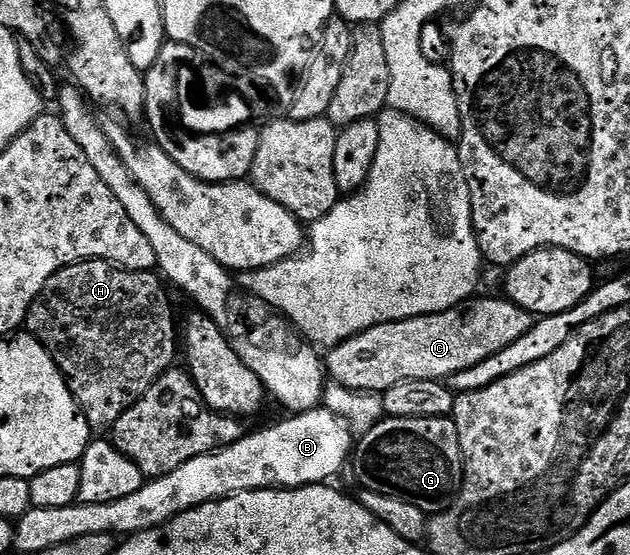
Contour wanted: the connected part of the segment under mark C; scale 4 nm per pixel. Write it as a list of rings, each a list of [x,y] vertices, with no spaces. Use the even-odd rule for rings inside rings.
[[[479,297],[469,299],[464,304],[456,305],[441,313],[431,313],[421,317],[375,325],[342,343],[338,343],[334,348],[327,350],[327,376],[332,381],[342,383],[342,387],[382,395],[387,389],[398,383],[444,381],[458,375],[458,371],[466,371],[466,367],[474,367],[474,363],[482,363],[482,359],[490,359],[490,355],[498,355],[498,351],[510,347],[510,343],[522,339],[522,335],[526,335],[526,331],[530,331],[530,327],[534,324],[533,314],[507,299],[495,301],[492,297]]]

